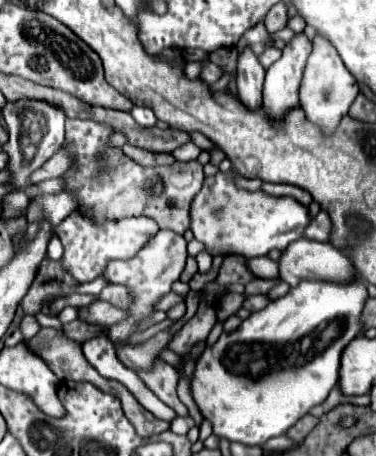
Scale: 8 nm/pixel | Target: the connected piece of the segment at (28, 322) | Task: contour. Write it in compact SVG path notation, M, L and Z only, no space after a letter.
M26 314L26 316L22 318L22 322L20 322L20 332L22 332L26 338L34 336L34 334L38 332L38 328L40 328L40 326L38 326L38 322L34 320L34 316L28 316L28 314Z

